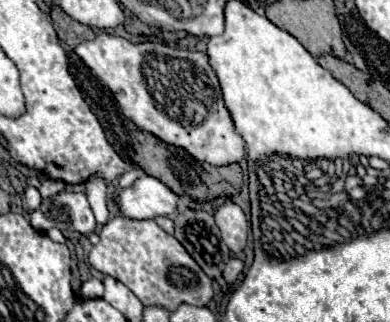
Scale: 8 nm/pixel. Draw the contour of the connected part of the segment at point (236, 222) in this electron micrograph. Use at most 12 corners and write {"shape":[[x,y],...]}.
{"shape":[[227,200],[217,208],[221,236],[233,254],[247,244],[251,228],[243,210]]}

